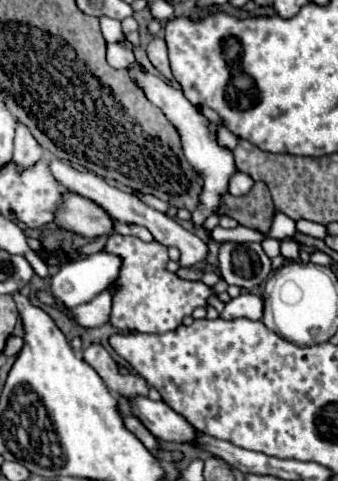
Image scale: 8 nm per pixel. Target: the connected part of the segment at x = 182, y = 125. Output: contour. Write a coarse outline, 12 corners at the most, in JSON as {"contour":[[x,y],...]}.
{"contour":[[127,66],[145,98],[181,134],[185,158],[203,176],[201,226],[227,192],[237,170],[231,150],[217,146],[209,120],[179,88]]}

